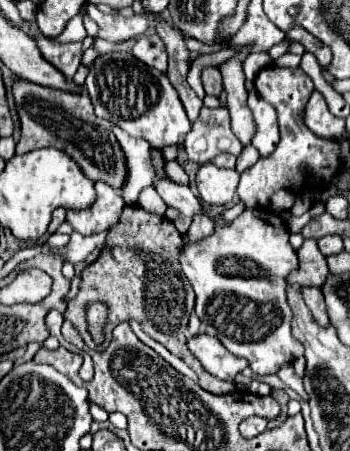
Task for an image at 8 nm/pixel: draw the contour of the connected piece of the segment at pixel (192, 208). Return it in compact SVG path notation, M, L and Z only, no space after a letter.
M157 178L153 186L155 186L157 194L163 198L163 202L167 206L173 206L173 208L181 210L183 216L203 214L201 204L195 198L195 194L191 192L189 184L177 184L177 182L169 180L169 178Z

